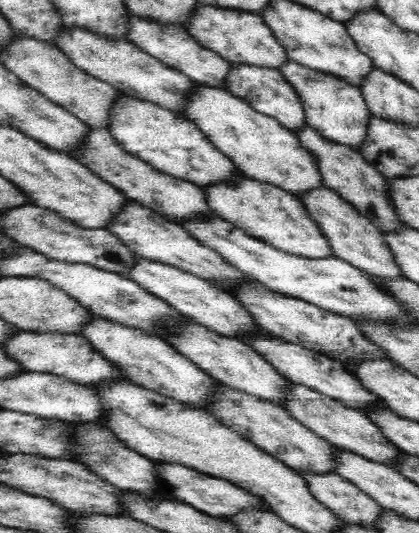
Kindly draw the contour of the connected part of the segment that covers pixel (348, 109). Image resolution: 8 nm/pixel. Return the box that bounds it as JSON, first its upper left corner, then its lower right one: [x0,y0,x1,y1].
[280,60,374,153]

